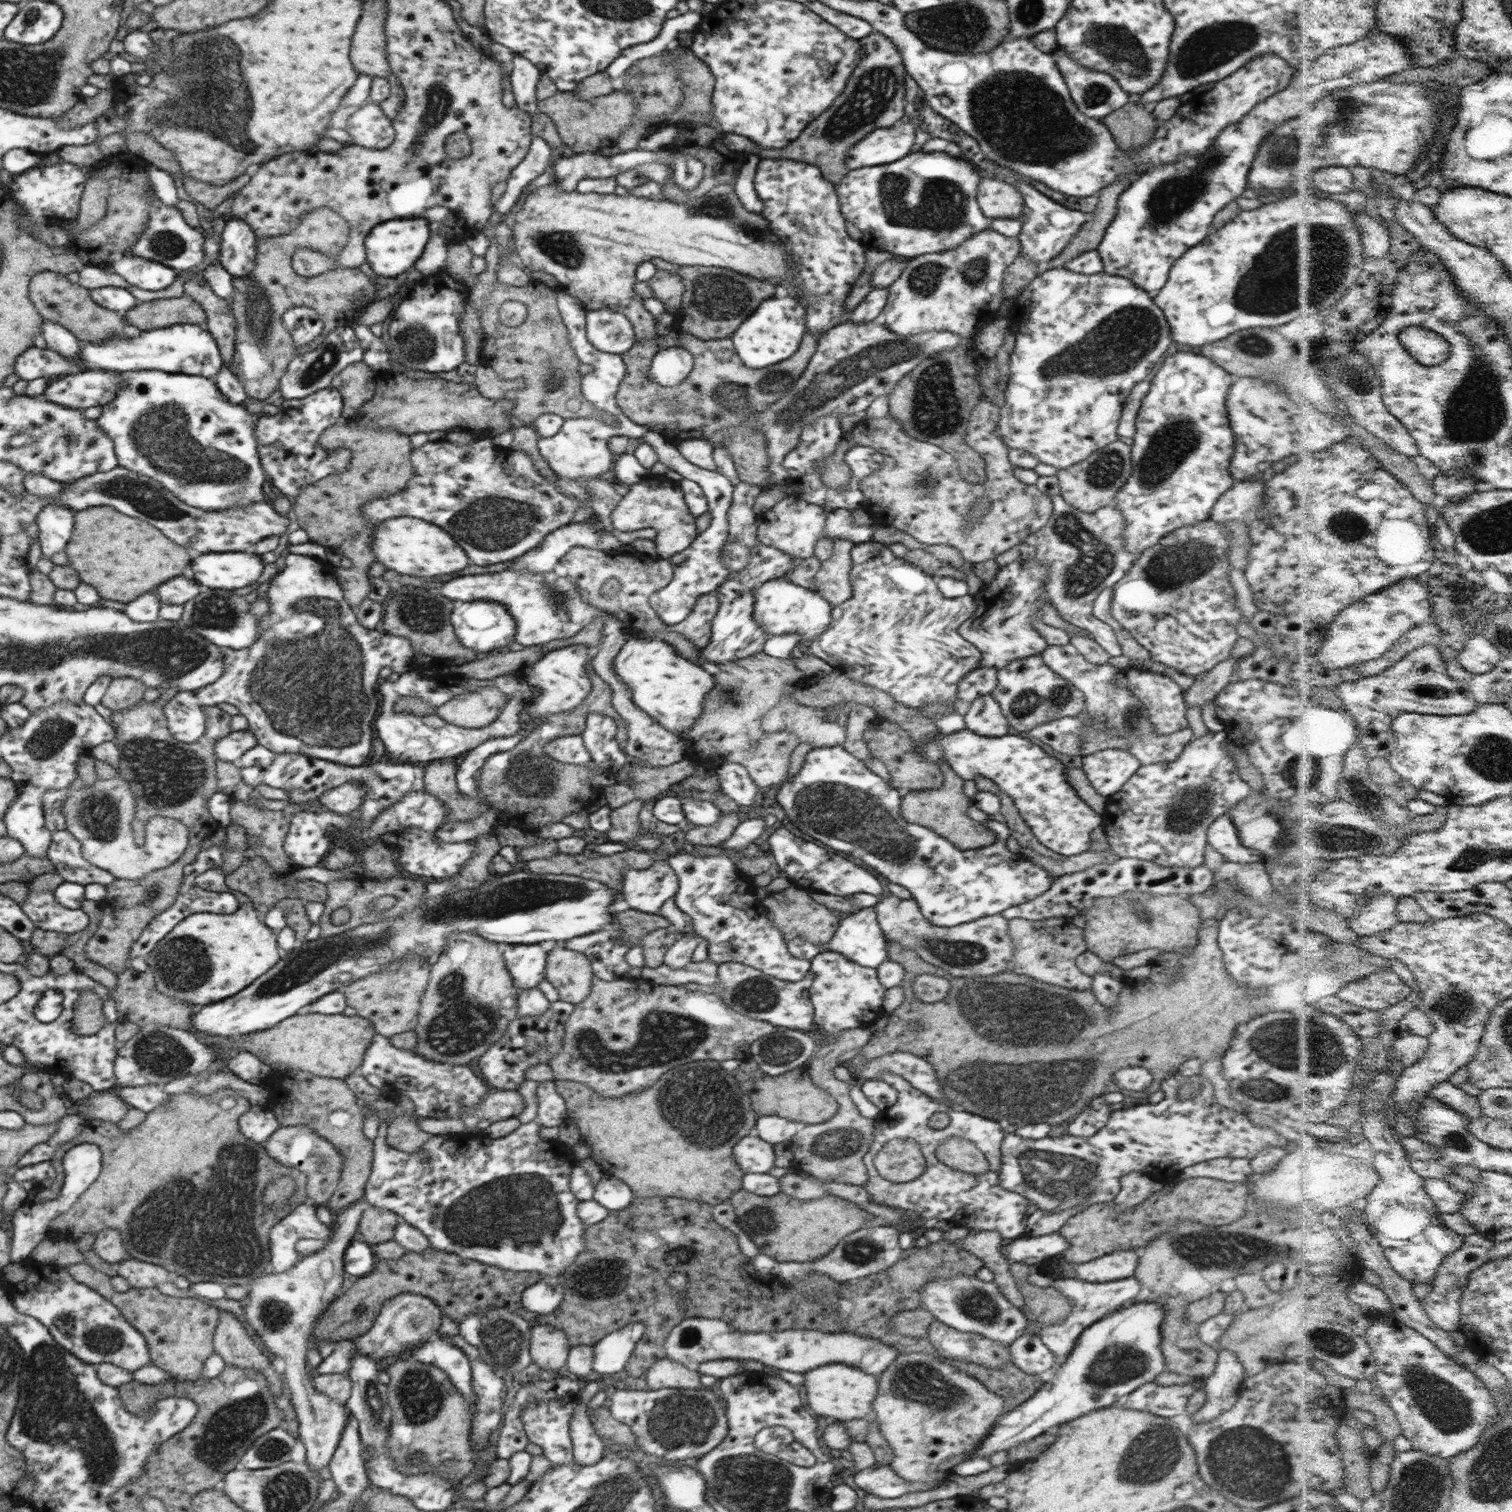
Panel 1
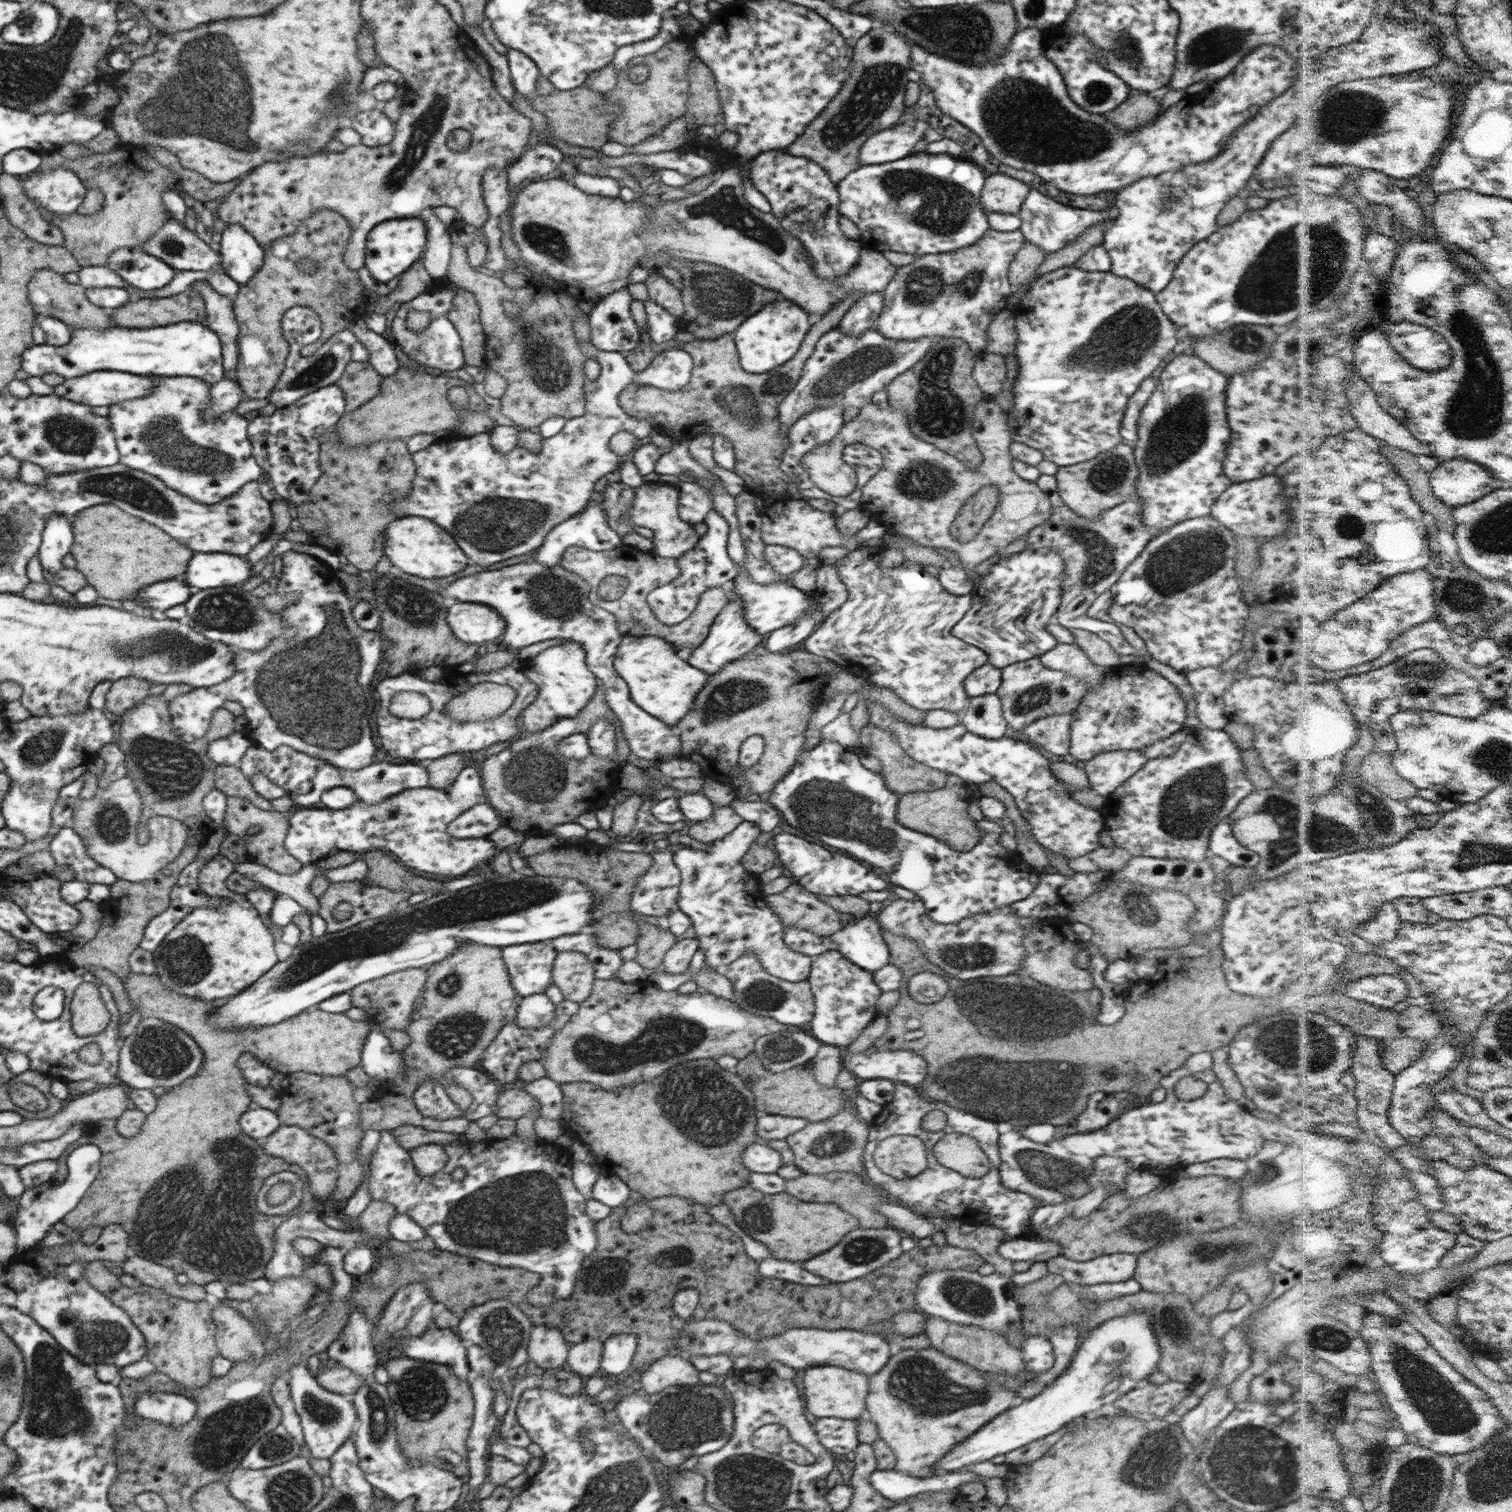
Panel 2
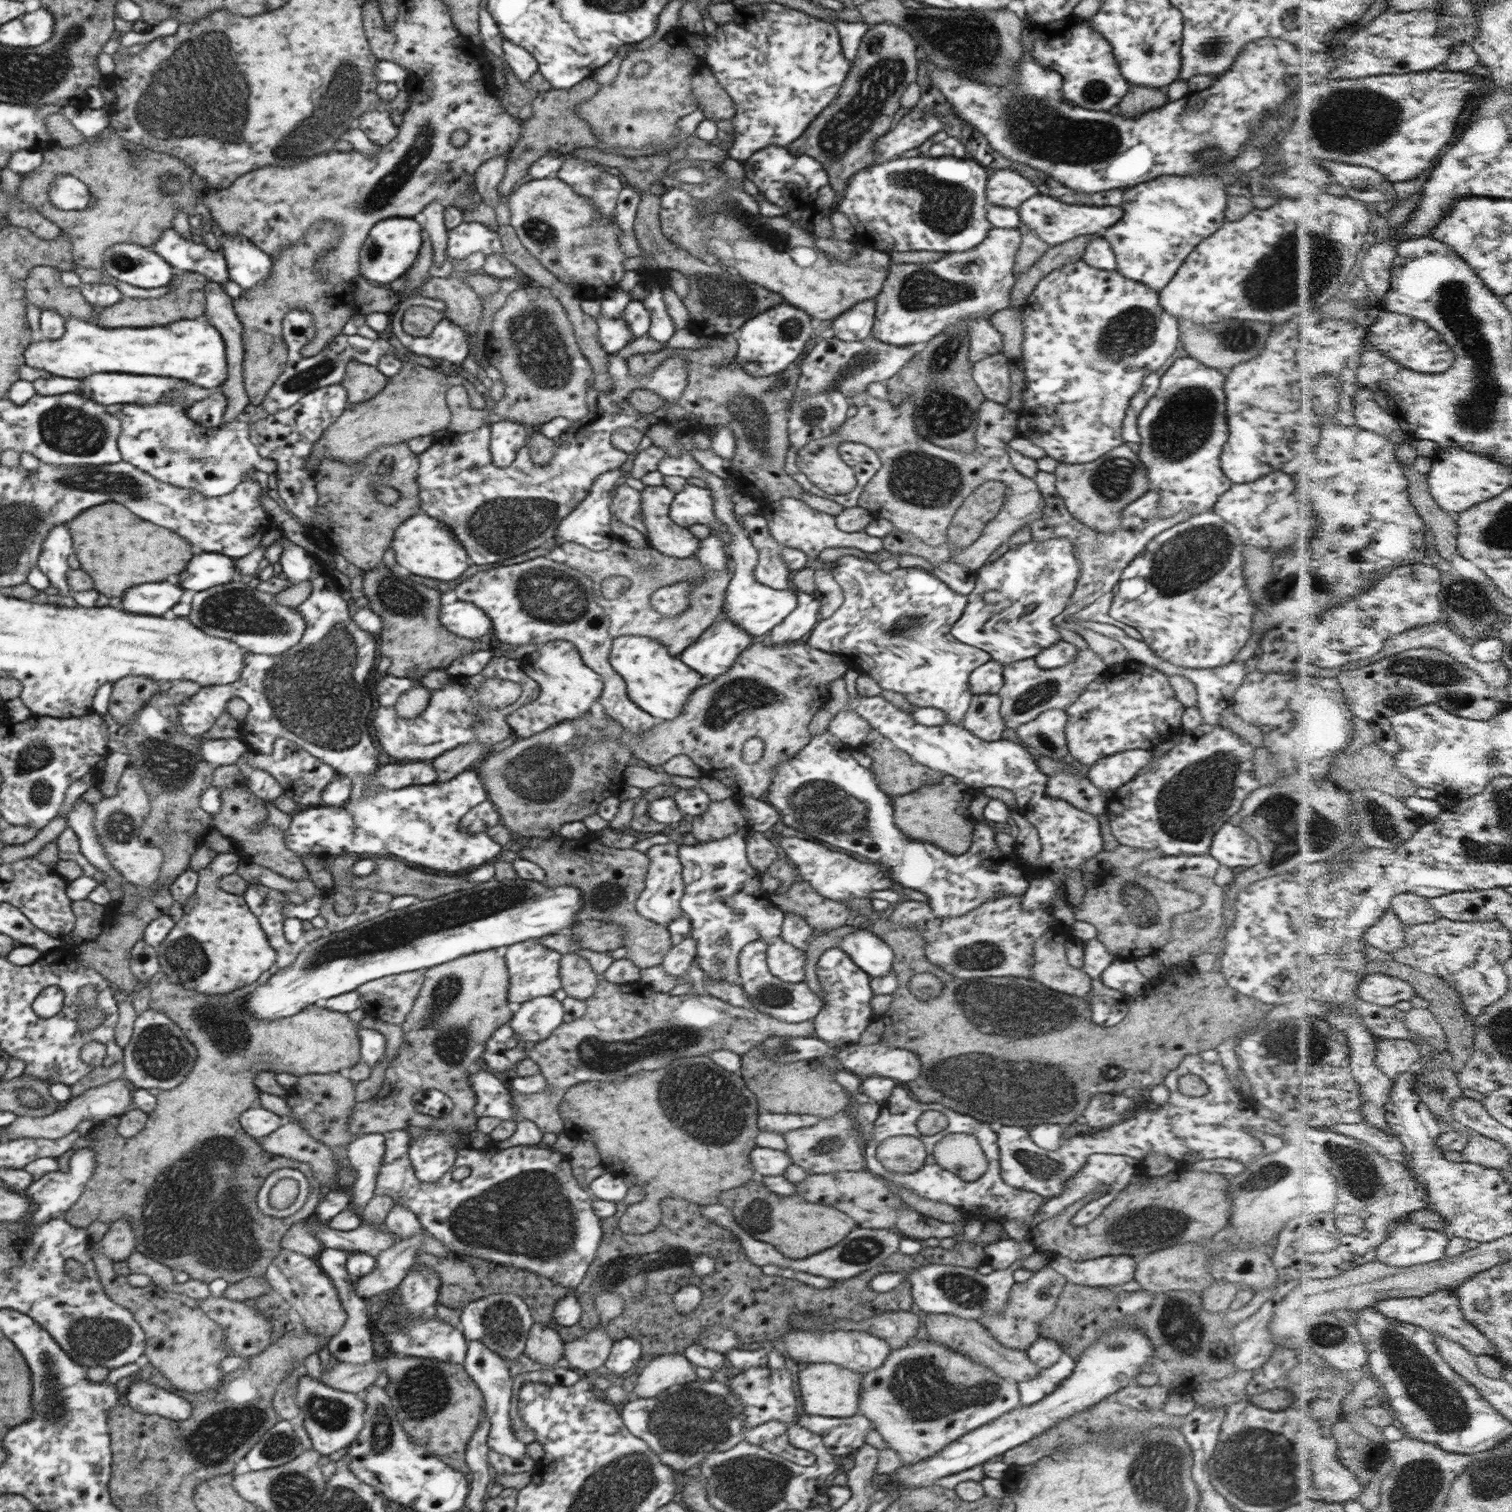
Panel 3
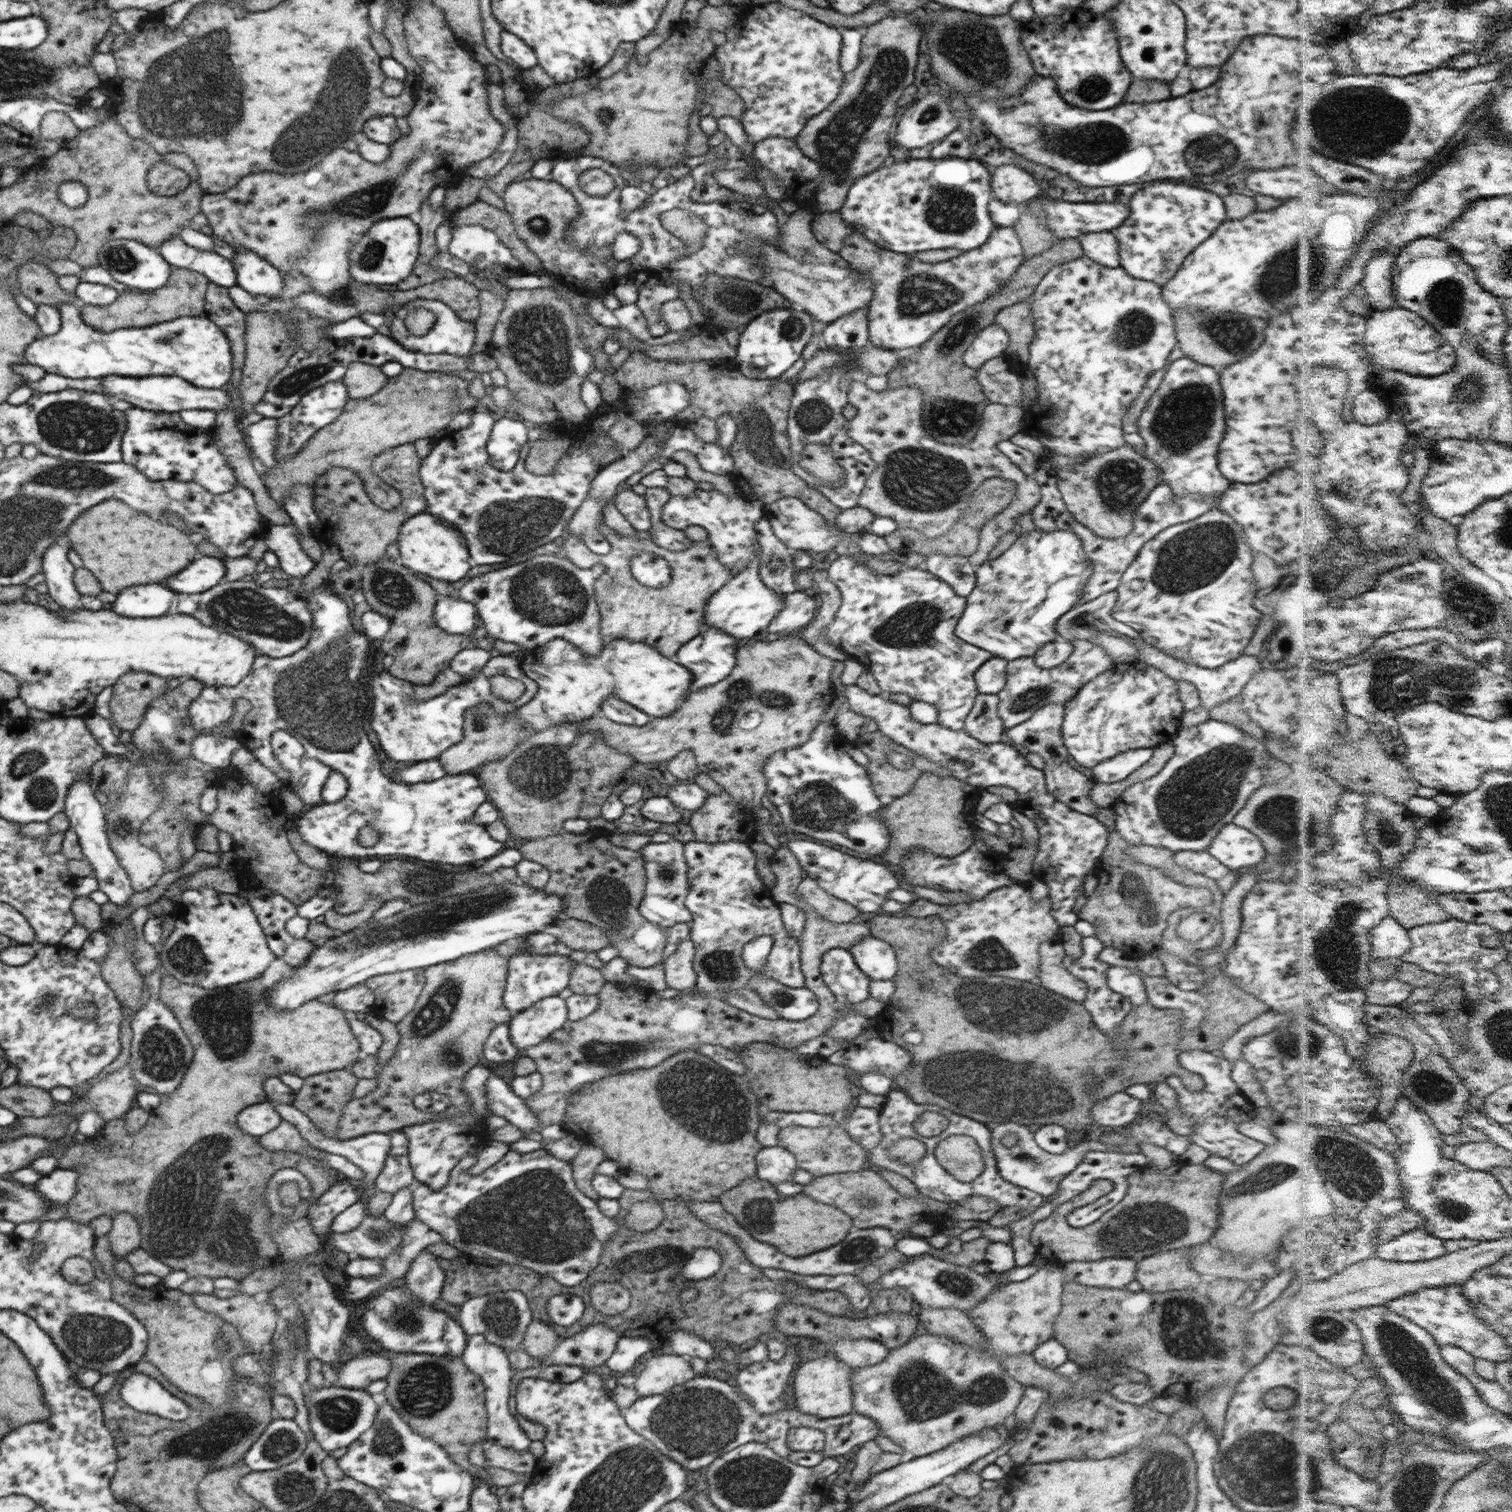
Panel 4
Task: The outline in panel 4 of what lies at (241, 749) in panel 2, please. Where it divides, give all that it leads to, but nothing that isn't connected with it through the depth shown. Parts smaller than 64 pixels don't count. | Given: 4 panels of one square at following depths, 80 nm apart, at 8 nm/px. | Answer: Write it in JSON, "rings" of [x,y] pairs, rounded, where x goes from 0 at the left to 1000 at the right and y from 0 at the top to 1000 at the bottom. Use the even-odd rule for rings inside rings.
{"rings":[[[132,486],[128,489],[126,499],[129,503],[140,509],[147,509],[152,505],[153,499],[159,492],[154,487]]]}

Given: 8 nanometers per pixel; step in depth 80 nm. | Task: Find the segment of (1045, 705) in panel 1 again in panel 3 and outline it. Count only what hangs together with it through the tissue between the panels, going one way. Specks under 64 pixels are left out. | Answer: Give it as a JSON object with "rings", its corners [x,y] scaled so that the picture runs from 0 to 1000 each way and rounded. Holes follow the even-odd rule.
{"rings":[[[706,418],[704,424],[711,427],[713,430],[710,436],[704,440],[689,442],[685,439],[684,435],[663,440],[663,453],[659,460],[661,462],[661,472],[665,481],[671,482],[683,477],[690,470],[704,470],[716,458],[721,450],[728,447],[732,441],[720,430],[718,425],[713,419]]]}

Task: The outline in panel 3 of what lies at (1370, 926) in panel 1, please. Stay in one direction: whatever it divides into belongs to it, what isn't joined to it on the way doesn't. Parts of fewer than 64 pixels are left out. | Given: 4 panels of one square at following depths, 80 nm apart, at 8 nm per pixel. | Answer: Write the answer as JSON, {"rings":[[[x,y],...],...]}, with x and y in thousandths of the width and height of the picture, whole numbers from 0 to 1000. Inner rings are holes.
{"rings":[[[920,601],[902,618],[905,624],[919,631],[930,625],[930,612]]]}

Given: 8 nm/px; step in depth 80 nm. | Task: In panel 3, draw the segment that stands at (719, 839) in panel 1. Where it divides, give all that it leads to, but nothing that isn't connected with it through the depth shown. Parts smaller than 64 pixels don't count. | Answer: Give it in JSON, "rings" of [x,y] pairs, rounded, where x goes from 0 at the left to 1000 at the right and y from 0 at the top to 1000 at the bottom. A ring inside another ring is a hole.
{"rings":[[[486,528],[470,530],[467,536],[458,542],[457,552],[462,558],[471,557],[482,554],[495,544],[489,539]]]}

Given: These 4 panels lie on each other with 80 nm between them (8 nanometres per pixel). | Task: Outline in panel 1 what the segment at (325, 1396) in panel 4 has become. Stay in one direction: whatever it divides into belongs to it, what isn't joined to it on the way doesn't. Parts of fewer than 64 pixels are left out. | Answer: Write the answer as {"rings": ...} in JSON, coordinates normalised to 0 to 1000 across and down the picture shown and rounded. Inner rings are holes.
{"rings":[[[241,793],[235,794],[229,799],[224,802],[219,817],[214,825],[206,829],[198,831],[189,841],[173,843],[166,847],[166,853],[160,860],[161,870],[163,877],[169,880],[169,886],[179,896],[187,899],[188,913],[192,922],[192,934],[197,940],[197,951],[202,958],[202,968],[208,973],[213,981],[216,972],[224,954],[230,933],[225,927],[216,925],[207,919],[206,911],[203,907],[202,896],[204,893],[203,886],[206,884],[207,876],[211,874],[219,860],[229,850],[227,840],[228,825],[236,818],[236,810],[239,802],[243,797]]]}

